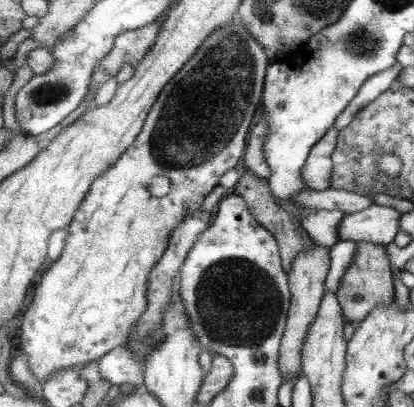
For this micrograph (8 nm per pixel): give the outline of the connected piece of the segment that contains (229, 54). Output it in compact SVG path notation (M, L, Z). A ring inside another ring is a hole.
M234 18L234 21L218 30L215 30L208 38L200 45L197 53L179 70L178 74L174 78L170 79L163 90L160 91L160 100L155 100L152 104L152 112L148 112L148 120L144 122L144 132L140 132L140 136L136 135L136 144L132 144L132 148L128 148L128 152L124 152L124 156L120 155L120 160L109 166L98 179L95 179L90 186L86 196L84 196L83 202L79 204L78 210L75 212L74 219L71 224L68 225L68 239L67 244L62 254L62 257L53 262L51 267L45 272L41 282L36 286L34 290L34 296L32 302L28 305L28 309L24 312L24 316L21 317L22 326L20 326L20 342L21 348L24 349L24 353L29 357L28 365L30 366L30 373L32 373L40 382L44 383L49 378L53 377L53 374L62 372L62 369L80 369L93 361L98 361L104 355L107 355L112 348L116 348L119 345L124 344L128 334L130 334L131 324L139 318L140 315L147 308L148 304L148 287L149 287L149 276L152 269L155 268L156 264L163 257L163 253L167 249L167 244L170 242L171 233L175 231L176 225L183 220L184 217L192 215L195 211L198 211L204 196L218 185L218 178L234 167L236 162L240 160L242 152L244 150L244 144L246 144L246 136L248 136L248 128L250 128L250 122L252 122L252 114L256 112L258 108L258 102L261 102L260 96L263 96L263 80L264 70L267 70L266 56L264 56L264 49L262 44L259 44L255 37L251 36L247 29L238 23L238 20ZM158 174L164 174L170 178L170 194L168 196L161 196L156 198L150 196L148 192L149 180L153 176Z

